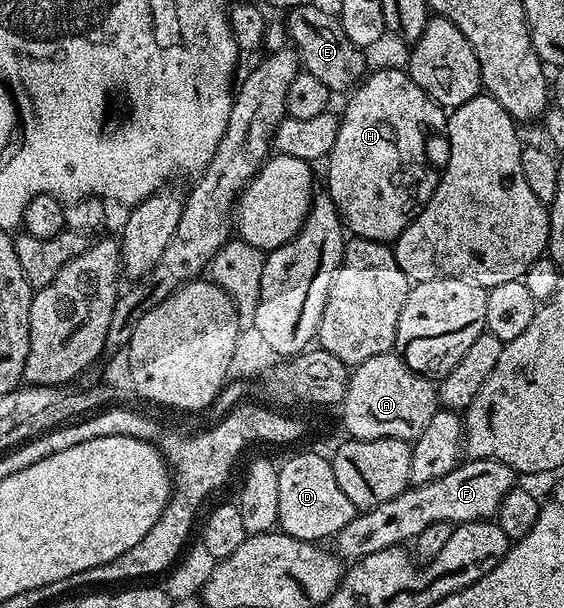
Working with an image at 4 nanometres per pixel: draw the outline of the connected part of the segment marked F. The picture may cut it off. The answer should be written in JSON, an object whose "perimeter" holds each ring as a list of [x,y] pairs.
{"perimeter":[[[463,460],[440,479],[408,488],[396,495],[396,499],[380,503],[380,507],[355,512],[352,523],[348,523],[348,527],[341,529],[332,538],[333,548],[339,558],[353,563],[358,558],[367,557],[376,551],[402,547],[413,542],[414,538],[420,535],[420,531],[432,527],[432,523],[446,521],[457,527],[467,525],[470,521],[493,518],[504,495],[508,495],[508,491],[515,488],[514,480],[514,470],[499,461]]]}

